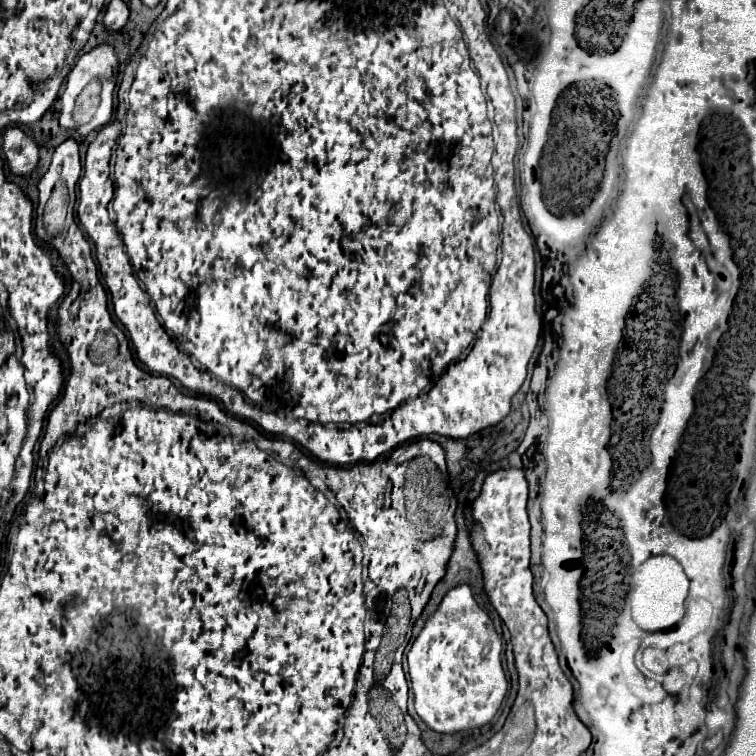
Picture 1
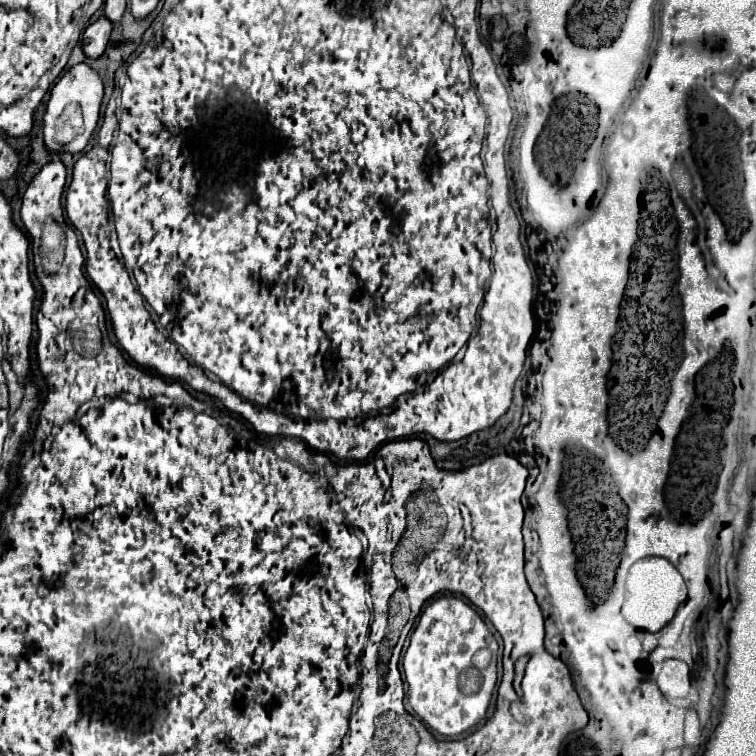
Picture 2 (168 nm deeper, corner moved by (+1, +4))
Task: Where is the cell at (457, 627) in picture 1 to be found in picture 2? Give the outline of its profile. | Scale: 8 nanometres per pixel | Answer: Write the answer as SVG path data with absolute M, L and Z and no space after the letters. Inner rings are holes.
M447 594L429 604L421 614L419 626L411 634L411 644L403 656L409 704L419 720L443 736L459 736L481 722L498 680L498 651L499 644L483 618L463 598ZM481 648L489 648L493 660L487 668L477 670L471 658Z

